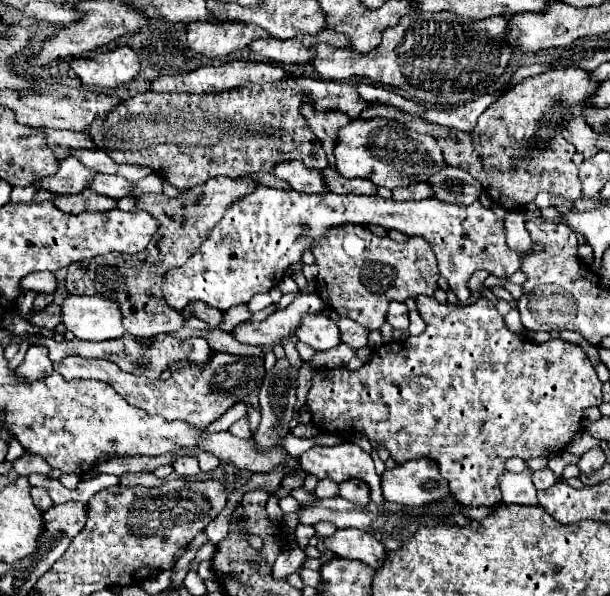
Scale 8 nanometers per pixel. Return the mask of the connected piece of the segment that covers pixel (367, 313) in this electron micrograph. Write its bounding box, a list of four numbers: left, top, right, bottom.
[310,226,438,330]

